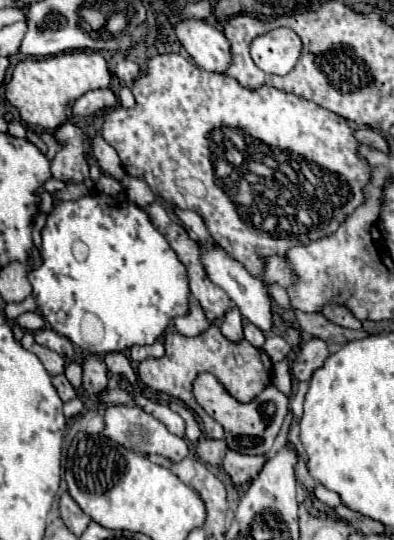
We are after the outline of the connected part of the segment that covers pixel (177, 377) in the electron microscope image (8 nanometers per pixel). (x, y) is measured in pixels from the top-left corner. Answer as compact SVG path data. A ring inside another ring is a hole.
M209 325L207 331L195 335L195 337L185 337L185 335L179 335L179 331L171 331L165 335L165 355L161 359L145 359L139 363L139 379L153 391L161 391L161 393L167 393L169 397L175 397L175 399L181 399L185 405L189 405L201 419L203 419L203 425L205 425L205 433L207 437L211 439L221 439L223 437L223 431L221 431L221 425L209 417L199 405L197 401L193 399L193 393L191 393L191 383L193 379L203 373L203 371L209 371L213 373L221 383L223 387L233 393L239 401L247 403L251 401L255 395L259 395L263 391L263 387L271 381L271 373L273 373L273 363L271 359L267 357L267 353L263 349L257 349L253 347L249 341L241 339L239 343L235 341L229 341L221 329L217 325Z

